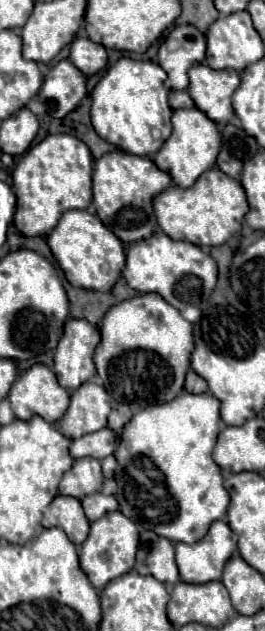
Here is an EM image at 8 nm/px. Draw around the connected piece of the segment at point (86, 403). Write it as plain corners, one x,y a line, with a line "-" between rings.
87,382
75,392
71,392
71,404
59,422
61,432
71,440
97,432
99,428
107,426
109,412
111,398
105,388

